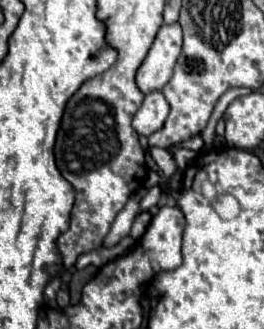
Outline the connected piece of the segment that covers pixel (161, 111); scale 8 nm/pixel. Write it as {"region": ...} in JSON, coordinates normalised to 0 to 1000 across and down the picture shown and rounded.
{"region":[[[598,277],[561,283],[545,295],[538,325],[523,331],[523,343],[500,362],[508,398],[523,410],[545,410],[545,416],[576,410],[583,398],[598,398],[621,380],[636,337],[644,337],[644,319],[636,319],[636,307],[621,301],[614,283],[598,283]]]}

